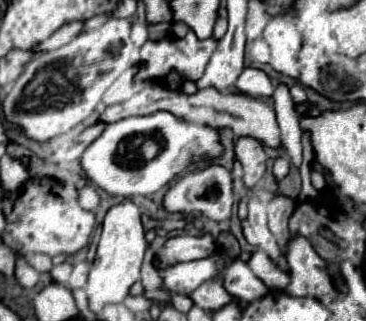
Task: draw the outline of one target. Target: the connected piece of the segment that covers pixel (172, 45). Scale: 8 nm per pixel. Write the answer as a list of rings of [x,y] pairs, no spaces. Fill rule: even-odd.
[[[219,19],[217,23],[215,23],[215,33],[213,33],[213,37],[209,39],[209,41],[199,41],[197,37],[195,37],[195,33],[187,33],[183,39],[171,39],[169,41],[169,37],[165,37],[165,39],[161,39],[161,41],[147,41],[143,47],[141,47],[141,61],[145,63],[141,69],[139,69],[139,73],[137,73],[137,79],[161,79],[161,77],[165,77],[171,69],[177,69],[185,79],[199,79],[201,75],[203,75],[203,71],[205,71],[205,65],[207,65],[207,61],[209,61],[209,57],[211,57],[211,53],[213,53],[213,49],[215,49],[215,41],[219,41],[223,35],[225,35],[225,31],[227,31],[227,19]]]

